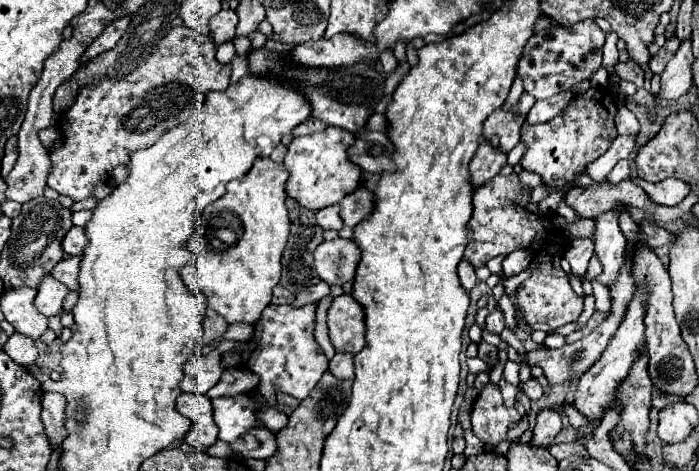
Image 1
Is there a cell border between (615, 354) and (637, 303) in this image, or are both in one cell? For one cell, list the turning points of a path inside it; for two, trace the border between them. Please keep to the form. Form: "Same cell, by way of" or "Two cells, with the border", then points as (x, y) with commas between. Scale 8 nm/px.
Same cell, by way of (630, 331)

